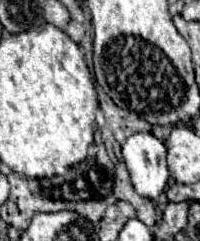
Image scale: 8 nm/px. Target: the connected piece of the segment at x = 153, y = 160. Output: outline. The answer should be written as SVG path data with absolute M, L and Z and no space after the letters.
M135 133L123 143L123 157L131 181L141 197L157 199L165 191L169 181L165 155L165 145L153 133Z

